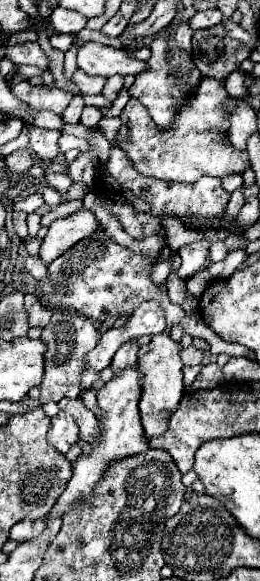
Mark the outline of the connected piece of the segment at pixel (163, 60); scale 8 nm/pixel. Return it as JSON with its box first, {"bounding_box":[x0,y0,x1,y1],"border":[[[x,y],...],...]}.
{"bounding_box":[128,23,202,129],"border":[[[182,23],[174,33],[162,33],[158,39],[154,39],[150,45],[152,57],[146,61],[148,71],[138,73],[136,81],[128,89],[132,97],[144,103],[154,123],[160,125],[162,129],[168,129],[174,123],[174,119],[178,117],[178,107],[182,107],[182,103],[186,103],[190,95],[194,95],[198,83],[202,81],[202,75],[198,75],[198,69],[194,67],[190,41],[192,29],[188,27],[188,23]]]}

